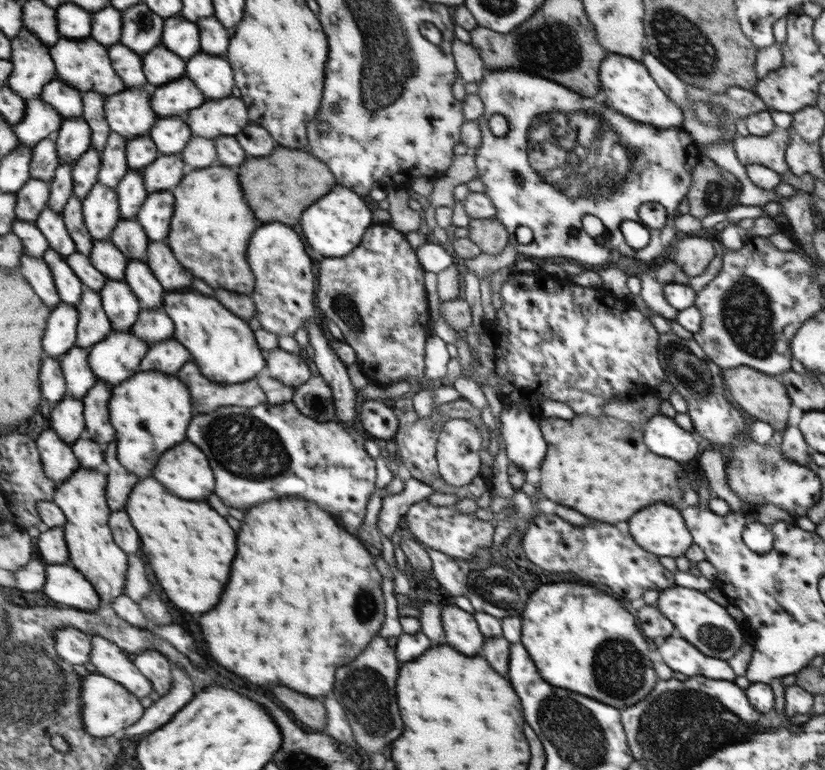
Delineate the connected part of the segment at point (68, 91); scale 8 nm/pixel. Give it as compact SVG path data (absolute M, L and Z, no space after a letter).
M57 77L44 88L42 98L63 116L63 121L79 118L85 114L84 93L61 78Z

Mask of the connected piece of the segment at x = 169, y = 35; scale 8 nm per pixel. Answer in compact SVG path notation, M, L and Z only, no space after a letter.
M181 14L165 19L162 44L185 60L201 52L201 30Z

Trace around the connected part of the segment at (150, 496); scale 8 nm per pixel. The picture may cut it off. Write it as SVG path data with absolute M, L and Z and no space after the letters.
M155 478L141 480L129 496L127 512L143 538L143 552L155 568L155 576L169 598L183 610L213 610L229 582L231 564L237 554L237 532L207 502L183 500Z

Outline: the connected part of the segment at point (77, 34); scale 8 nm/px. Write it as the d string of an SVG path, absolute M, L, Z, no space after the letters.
M63 4L57 9L60 20L60 32L69 39L84 39L91 37L93 16L77 4Z

